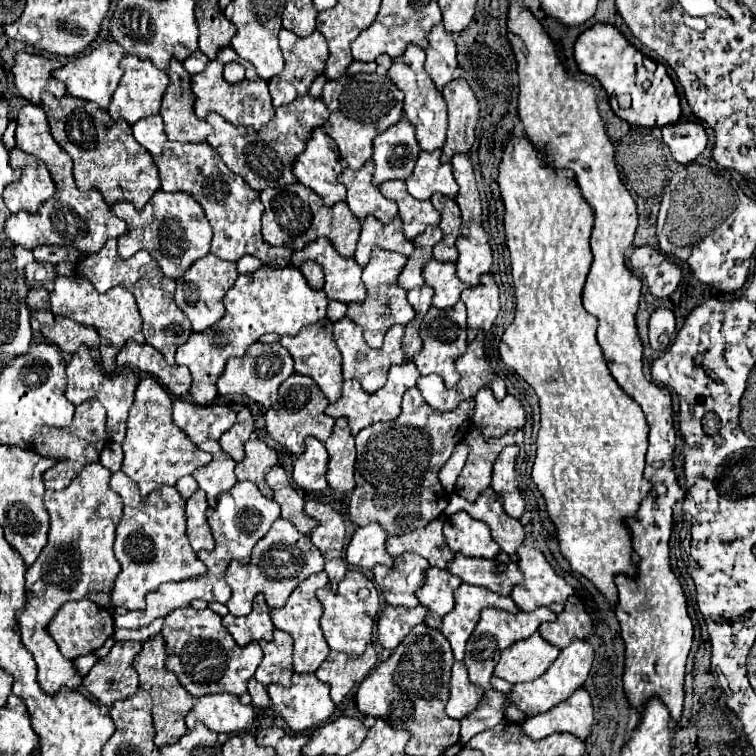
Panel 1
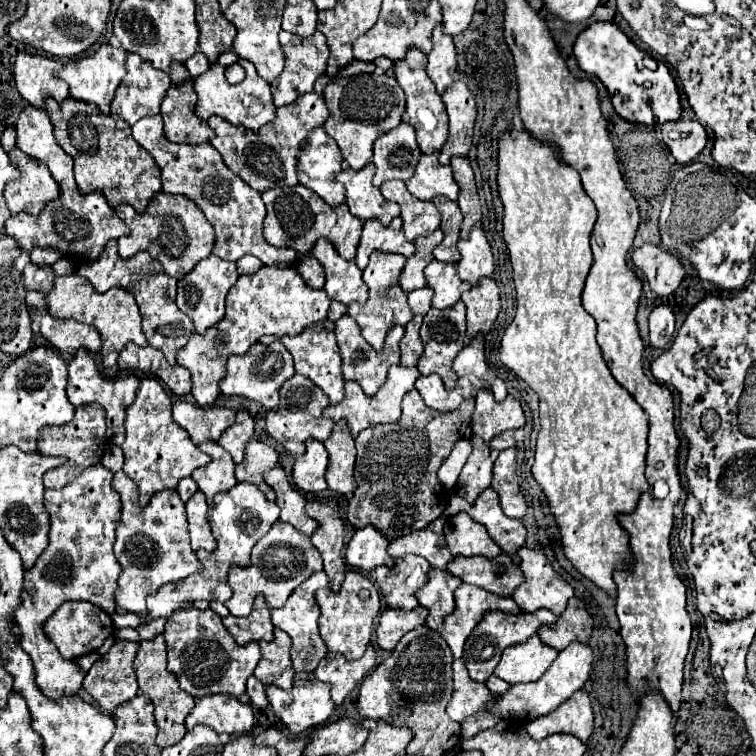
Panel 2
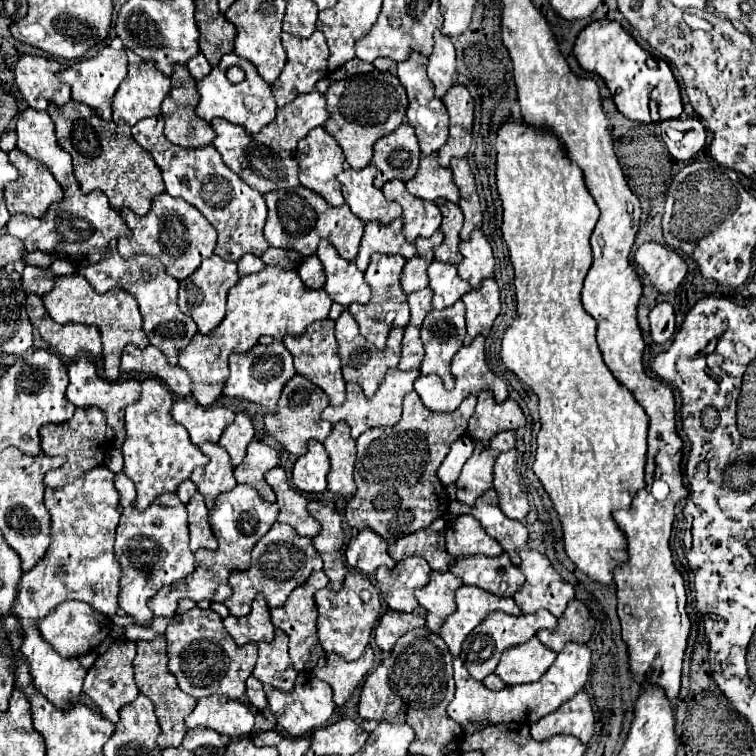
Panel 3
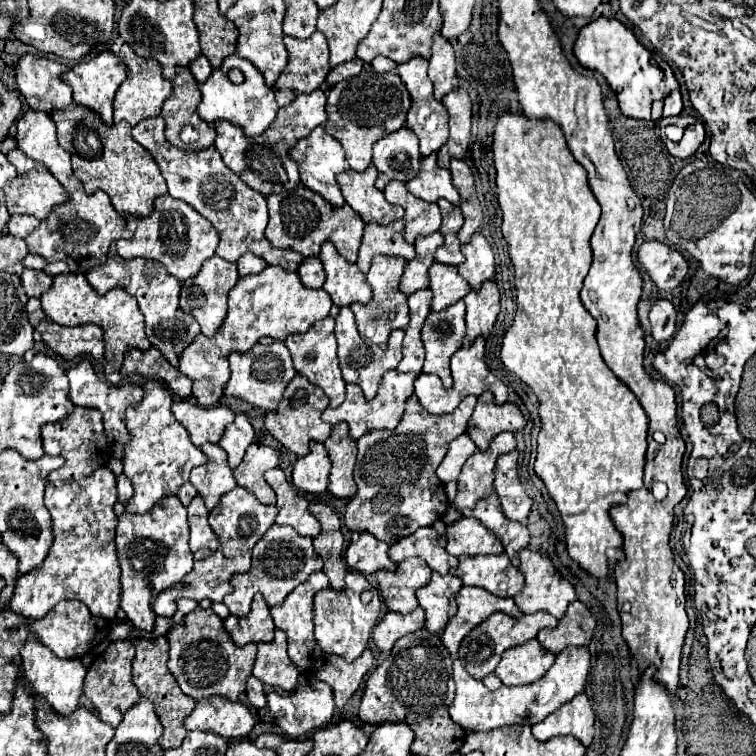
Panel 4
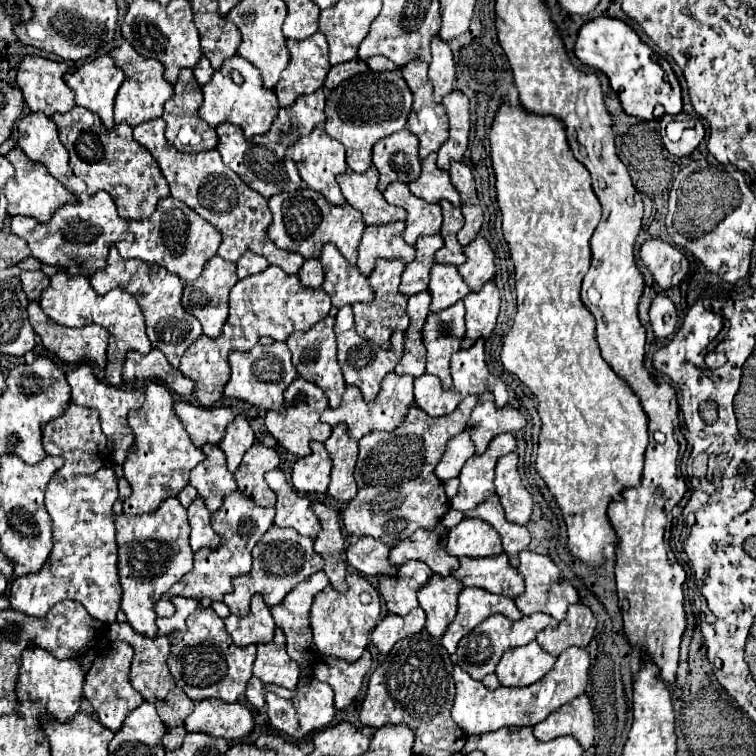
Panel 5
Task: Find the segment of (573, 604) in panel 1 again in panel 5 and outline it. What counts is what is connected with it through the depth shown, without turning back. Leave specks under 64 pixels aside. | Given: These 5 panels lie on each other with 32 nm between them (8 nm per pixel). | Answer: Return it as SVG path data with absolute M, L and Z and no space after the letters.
M576 602L568 606L566 618L554 630L542 630L536 636L536 642L552 656L558 656L570 646L586 648L594 636L596 618L588 606Z

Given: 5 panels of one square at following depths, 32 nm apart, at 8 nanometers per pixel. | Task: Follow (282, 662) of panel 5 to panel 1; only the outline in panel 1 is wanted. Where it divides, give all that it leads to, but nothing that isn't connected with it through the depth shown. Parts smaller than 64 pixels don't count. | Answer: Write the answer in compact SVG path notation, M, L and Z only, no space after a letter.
M274 630L274 640L260 644L264 650L264 660L256 670L256 680L264 686L278 682L282 686L290 684L290 676L294 674L292 668L292 636L282 632L282 630Z

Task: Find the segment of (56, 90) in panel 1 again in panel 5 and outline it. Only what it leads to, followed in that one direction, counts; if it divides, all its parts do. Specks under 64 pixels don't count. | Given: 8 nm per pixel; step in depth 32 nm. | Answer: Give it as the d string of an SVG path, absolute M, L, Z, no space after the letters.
M24 56L16 74L16 84L24 94L24 100L32 112L44 112L46 116L52 116L56 112L68 112L74 106L74 92L64 82L64 74L70 68L64 62L48 60L42 56Z

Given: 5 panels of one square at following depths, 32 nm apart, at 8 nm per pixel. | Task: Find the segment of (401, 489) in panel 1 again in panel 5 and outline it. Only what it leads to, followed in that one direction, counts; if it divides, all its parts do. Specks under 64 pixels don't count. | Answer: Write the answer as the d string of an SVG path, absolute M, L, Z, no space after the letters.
M468 396L452 414L442 418L430 418L422 408L412 404L406 420L394 432L370 432L358 442L360 454L354 470L358 494L348 502L342 516L350 534L372 536L388 546L396 546L418 528L432 530L442 520L444 512L448 512L448 498L434 468L444 456L448 440L466 430L476 402L478 396Z

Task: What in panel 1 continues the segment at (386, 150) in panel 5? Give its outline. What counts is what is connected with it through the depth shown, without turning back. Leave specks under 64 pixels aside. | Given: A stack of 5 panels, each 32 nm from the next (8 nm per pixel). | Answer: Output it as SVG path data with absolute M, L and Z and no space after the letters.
M400 120L382 134L374 138L372 160L376 164L372 184L380 186L386 180L406 180L412 174L420 154L418 140L414 138L414 128L408 120Z

